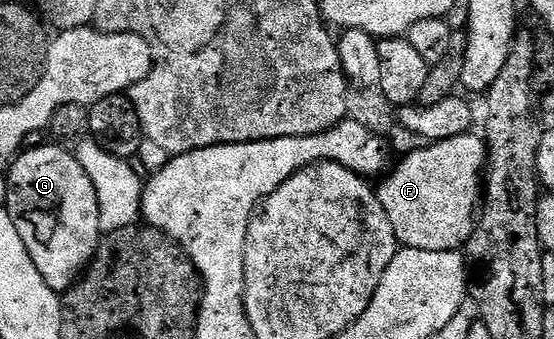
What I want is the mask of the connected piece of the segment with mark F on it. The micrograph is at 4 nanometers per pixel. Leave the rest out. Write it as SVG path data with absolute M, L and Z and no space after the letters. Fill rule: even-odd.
M468 134L424 143L419 146L423 148L413 149L396 168L394 165L382 177L383 185L378 185L377 195L393 226L396 241L402 247L434 252L457 252L466 245L481 208L481 189L485 184L487 163L487 145L484 137L475 135Z

